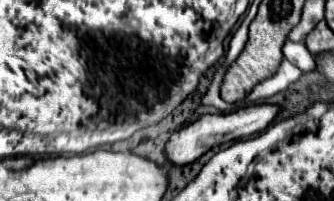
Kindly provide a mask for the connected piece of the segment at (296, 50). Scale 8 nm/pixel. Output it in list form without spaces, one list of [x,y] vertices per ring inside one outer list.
[[[286,40],[282,52],[284,52],[284,58],[288,62],[292,62],[294,66],[298,66],[302,72],[310,72],[310,70],[316,68],[314,58],[308,52],[308,48],[304,46],[304,42],[290,42],[290,40]]]

